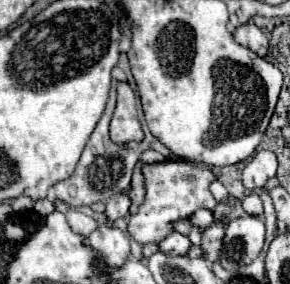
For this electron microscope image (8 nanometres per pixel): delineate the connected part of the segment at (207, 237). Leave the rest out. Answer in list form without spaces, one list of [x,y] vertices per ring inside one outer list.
[[[216,220],[212,222],[212,226],[208,226],[202,234],[202,250],[208,262],[218,260],[220,250],[222,250],[222,238],[226,232],[226,222],[224,220]]]

